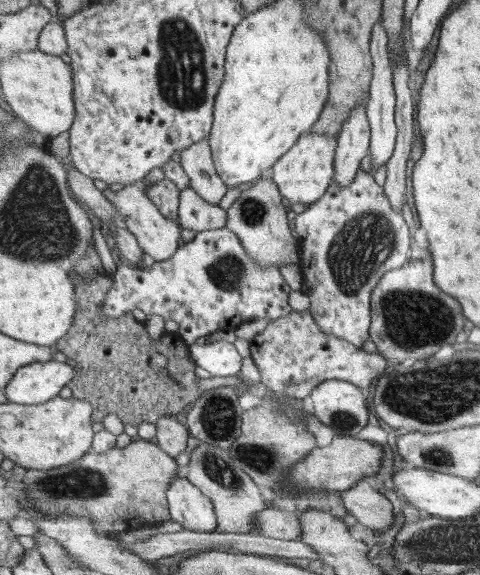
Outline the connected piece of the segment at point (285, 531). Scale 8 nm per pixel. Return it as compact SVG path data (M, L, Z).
M269 506L256 517L258 533L280 540L301 540L302 527L297 511L285 511Z

